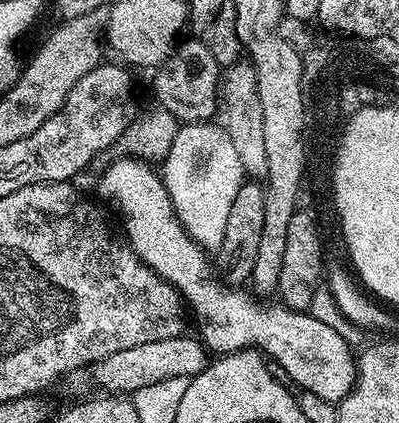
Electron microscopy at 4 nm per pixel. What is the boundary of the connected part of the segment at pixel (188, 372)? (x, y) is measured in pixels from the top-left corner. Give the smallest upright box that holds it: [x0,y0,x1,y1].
[64,334,208,396]

